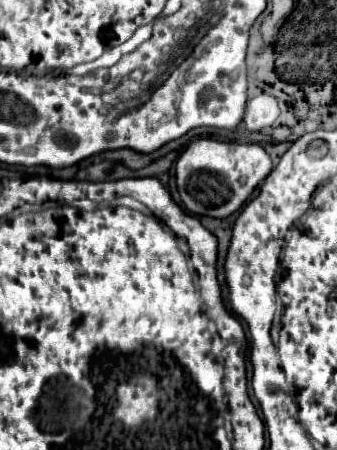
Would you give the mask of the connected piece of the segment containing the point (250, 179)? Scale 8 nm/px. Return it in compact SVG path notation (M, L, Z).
M211 137L193 140L175 164L177 192L193 216L227 218L251 196L255 186L271 172L271 158L259 144L219 141Z

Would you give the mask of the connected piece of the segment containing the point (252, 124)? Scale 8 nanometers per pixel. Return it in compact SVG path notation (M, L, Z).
M259 94L249 100L245 108L245 126L249 132L259 132L263 128L271 128L279 116L277 100L269 94Z

